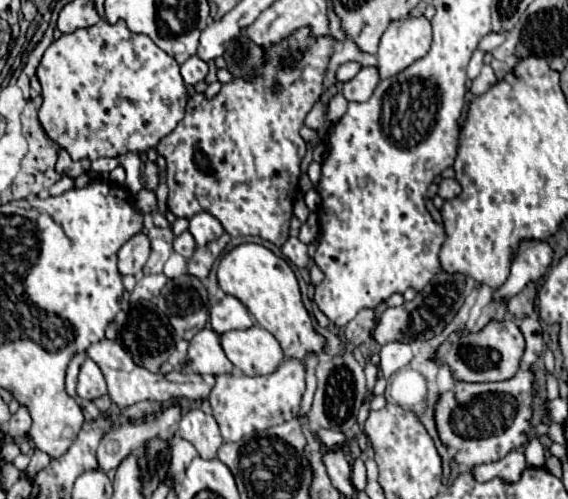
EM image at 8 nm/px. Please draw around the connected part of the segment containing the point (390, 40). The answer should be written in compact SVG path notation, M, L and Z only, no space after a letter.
M409 16L405 20L391 22L381 36L377 52L379 78L391 78L413 62L423 58L431 46L431 24L425 18Z

